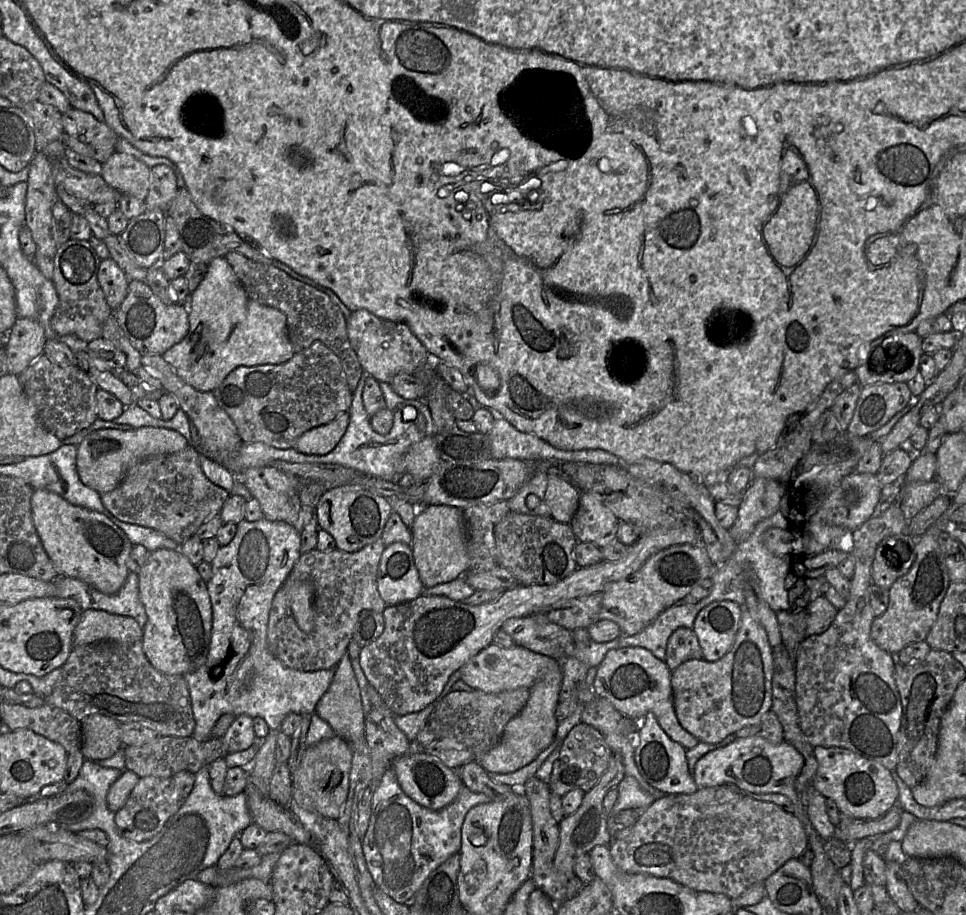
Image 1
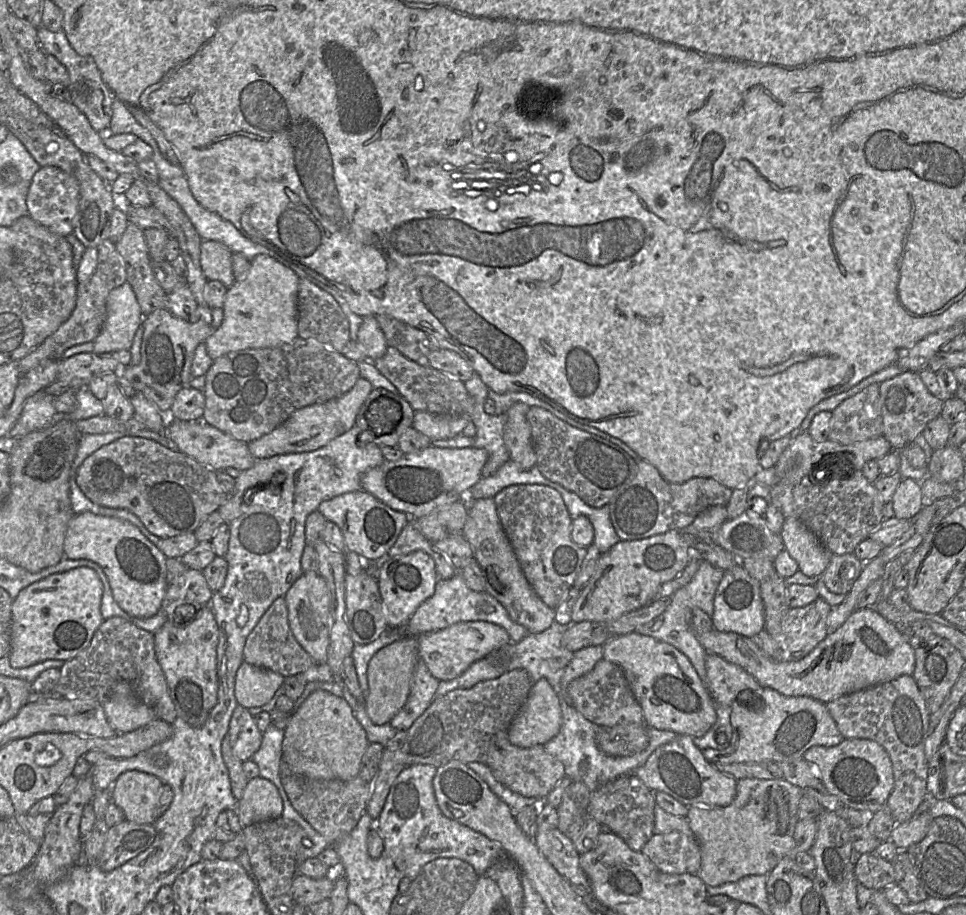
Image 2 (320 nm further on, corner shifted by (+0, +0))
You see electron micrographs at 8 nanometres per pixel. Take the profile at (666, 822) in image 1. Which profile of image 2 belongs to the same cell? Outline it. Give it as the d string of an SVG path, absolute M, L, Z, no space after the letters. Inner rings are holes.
M679 831L654 834L641 852L659 870L668 874L697 875L700 869L700 846L693 835L686 835Z

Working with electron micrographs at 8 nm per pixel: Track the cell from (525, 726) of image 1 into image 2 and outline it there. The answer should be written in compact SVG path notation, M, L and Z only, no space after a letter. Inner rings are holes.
M542 678L534 683L507 735L511 744L520 748L543 746L559 733L561 726L559 696L550 683Z

